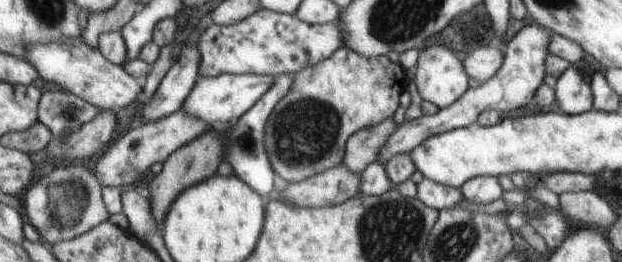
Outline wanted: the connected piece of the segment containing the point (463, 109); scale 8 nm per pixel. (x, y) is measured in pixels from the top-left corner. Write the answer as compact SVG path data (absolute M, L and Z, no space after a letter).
M537 22L521 28L504 45L503 64L492 79L485 81L479 88L468 88L460 99L457 99L452 105L438 110L434 115L419 114L414 120L402 122L388 138L376 160L386 165L393 155L411 152L429 137L472 125L483 111L496 110L501 113L502 111L526 107L530 101L534 100L536 90L547 75L545 61L550 54L549 41L551 35L552 33L545 31Z

